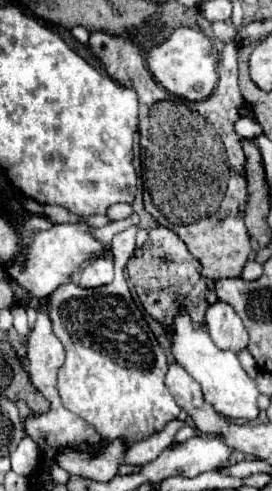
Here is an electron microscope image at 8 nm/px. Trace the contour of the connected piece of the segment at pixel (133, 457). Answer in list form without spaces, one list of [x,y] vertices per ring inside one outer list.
[[[175,418],[173,422],[169,422],[165,426],[165,430],[149,436],[149,438],[143,438],[143,440],[133,442],[129,446],[129,450],[127,450],[127,454],[125,454],[123,464],[141,464],[143,466],[143,464],[155,460],[173,442],[177,430],[183,428],[183,426],[185,426],[185,422],[179,420],[179,418]]]

